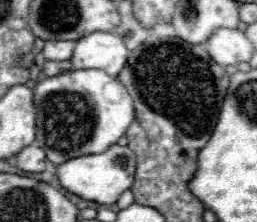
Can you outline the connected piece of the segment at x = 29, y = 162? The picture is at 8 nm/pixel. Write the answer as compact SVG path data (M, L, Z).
M29 145L17 155L17 167L23 173L41 173L45 171L45 163L47 163L45 153L37 145Z

